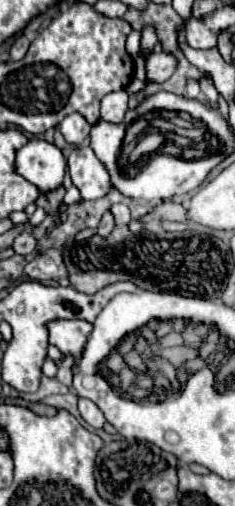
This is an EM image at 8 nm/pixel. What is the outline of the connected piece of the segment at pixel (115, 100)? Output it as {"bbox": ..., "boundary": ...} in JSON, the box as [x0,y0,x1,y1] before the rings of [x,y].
{"bbox":[100,91,128,123],"boundary":[[[126,91],[108,93],[104,97],[104,101],[102,101],[100,119],[108,121],[108,123],[120,123],[124,119],[126,109],[128,109],[128,95],[126,95]]]}

